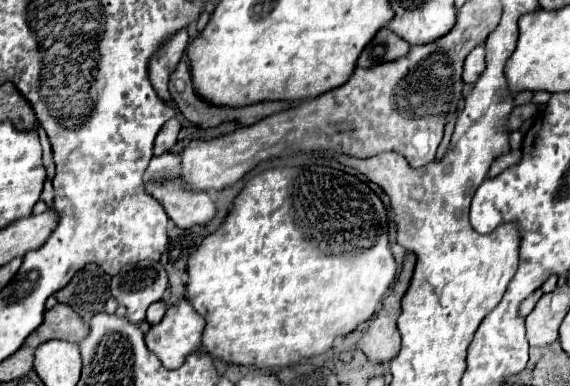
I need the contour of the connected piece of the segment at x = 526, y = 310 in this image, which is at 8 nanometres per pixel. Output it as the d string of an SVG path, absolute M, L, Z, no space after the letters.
M540 288L538 290L535 290L535 294L531 294L531 296L527 296L527 298L525 298L525 300L523 300L523 302L520 305L519 316L525 318L527 314L529 314L531 310L535 308L535 304L539 302L539 298L541 298L542 296L543 296L543 292Z

